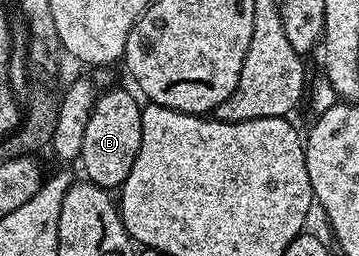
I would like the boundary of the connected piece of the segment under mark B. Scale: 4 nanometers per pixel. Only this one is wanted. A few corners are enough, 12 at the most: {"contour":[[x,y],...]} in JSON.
{"contour":[[123,89],[104,90],[89,113],[82,176],[111,191],[130,174],[141,110]]}

